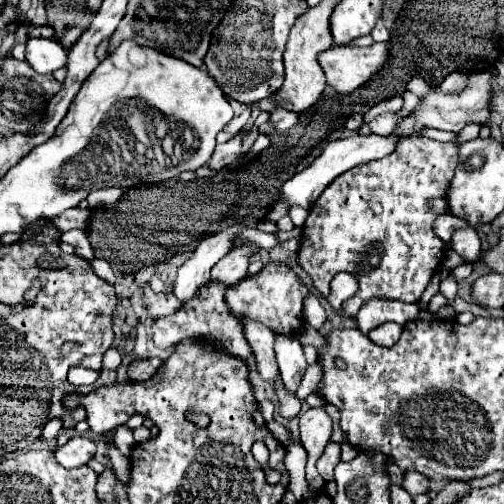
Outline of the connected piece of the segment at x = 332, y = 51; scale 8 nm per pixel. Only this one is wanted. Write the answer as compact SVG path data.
M373 43L371 47L355 45L333 46L323 51L317 61L337 93L351 93L369 81L387 61L389 45Z

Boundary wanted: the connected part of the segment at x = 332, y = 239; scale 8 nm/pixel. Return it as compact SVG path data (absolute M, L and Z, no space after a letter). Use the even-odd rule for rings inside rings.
M411 137L403 139L395 153L383 157L379 161L369 161L367 165L357 165L357 169L349 169L343 173L317 197L313 207L309 209L309 217L303 225L301 247L297 251L299 265L309 273L313 285L327 297L331 279L345 271L351 273L357 283L359 291L343 301L341 313L343 317L355 317L361 305L373 297L383 299L397 299L403 303L417 303L431 279L431 275L441 267L445 245L433 233L431 225L437 215L451 213L447 205L447 189L449 181L457 167L457 145L455 143L441 143L429 137Z

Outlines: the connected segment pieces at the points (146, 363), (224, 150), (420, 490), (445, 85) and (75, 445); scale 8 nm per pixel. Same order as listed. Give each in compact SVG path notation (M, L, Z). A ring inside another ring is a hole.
M141 359L135 360L130 364L130 380L141 382L147 381L149 377L155 375L155 371L159 369L161 359Z
M239 133L235 139L231 139L231 141L223 143L223 145L217 145L215 153L211 155L211 159L209 159L209 163L207 163L209 169L219 171L219 169L227 167L229 163L233 163L233 161L241 155L241 135L243 135L243 133Z
M405 471L405 483L403 489L409 491L411 495L425 495L429 489L429 479L421 477L421 473L413 473L413 471Z
M454 71L450 73L440 84L439 88L443 93L458 93L465 87L467 82L466 73Z
M81 437L69 439L67 445L55 451L55 459L67 469L85 465L93 455L95 455L95 443L91 439L81 439Z

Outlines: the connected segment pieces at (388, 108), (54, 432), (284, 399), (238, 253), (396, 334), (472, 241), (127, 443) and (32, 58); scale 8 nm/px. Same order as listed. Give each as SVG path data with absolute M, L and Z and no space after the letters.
M396 95L390 99L379 102L363 115L364 123L369 123L378 115L385 114L388 112L399 111L400 108L398 108L398 101L398 95Z
M51 419L47 425L45 425L45 429L43 429L43 439L55 439L57 435L59 435L59 431L63 429L63 421L61 419Z
M275 381L273 389L275 389L277 397L279 397L279 413L281 413L281 417L285 417L287 421L293 419L293 417L297 417L299 411L301 411L301 401L293 393L289 393L285 389L283 381Z
M239 245L233 247L223 259L219 259L213 269L211 269L211 279L223 285L235 285L239 283L245 275L247 275L247 265L249 265L249 257L259 251L259 245Z
M385 323L375 329L375 345L391 347L393 343L399 341L399 337L401 337L401 325L397 323Z
M473 227L459 229L459 231L457 231L457 241L459 241L459 243L455 243L455 239L453 239L451 247L453 247L467 263L475 263L477 257L481 255L481 241L479 241L475 229L473 229Z
M119 425L117 431L115 431L115 435L107 433L107 439L113 441L125 457L129 457L131 451L133 451L133 447L137 445L135 439L133 439L133 435L131 435L131 429L127 429L127 425Z
M29 39L25 49L25 61L37 73L53 73L67 63L67 51L55 39Z

